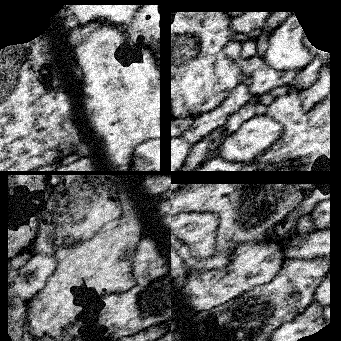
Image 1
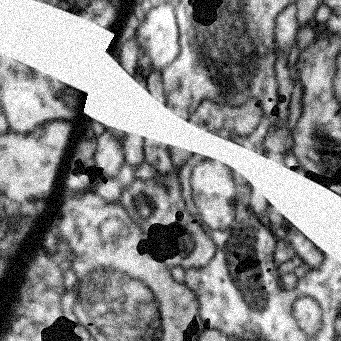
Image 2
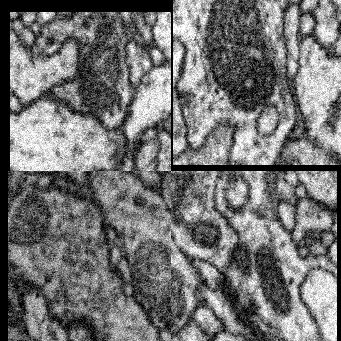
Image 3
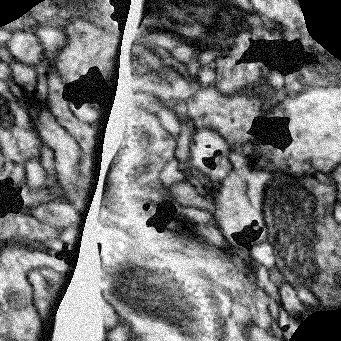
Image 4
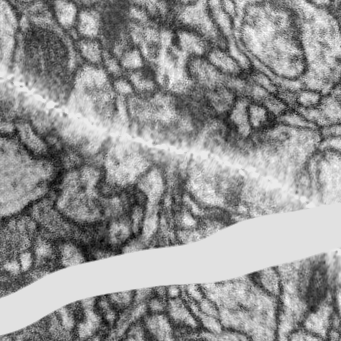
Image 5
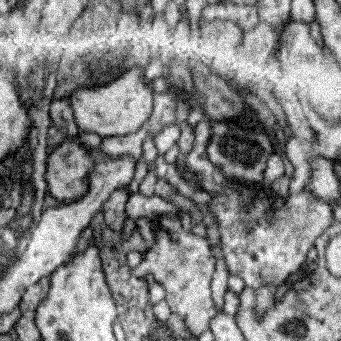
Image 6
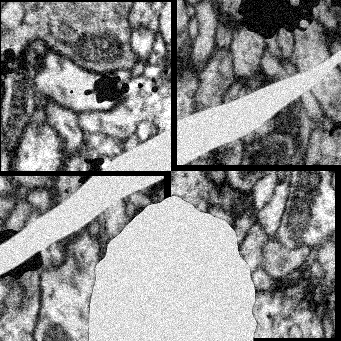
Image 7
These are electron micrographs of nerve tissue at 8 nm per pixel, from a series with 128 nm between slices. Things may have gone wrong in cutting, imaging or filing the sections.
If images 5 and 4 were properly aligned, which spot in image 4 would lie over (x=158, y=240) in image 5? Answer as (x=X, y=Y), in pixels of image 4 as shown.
(x=183, y=73)

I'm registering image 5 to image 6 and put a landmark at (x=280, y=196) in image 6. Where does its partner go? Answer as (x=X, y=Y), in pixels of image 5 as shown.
(x=260, y=136)

